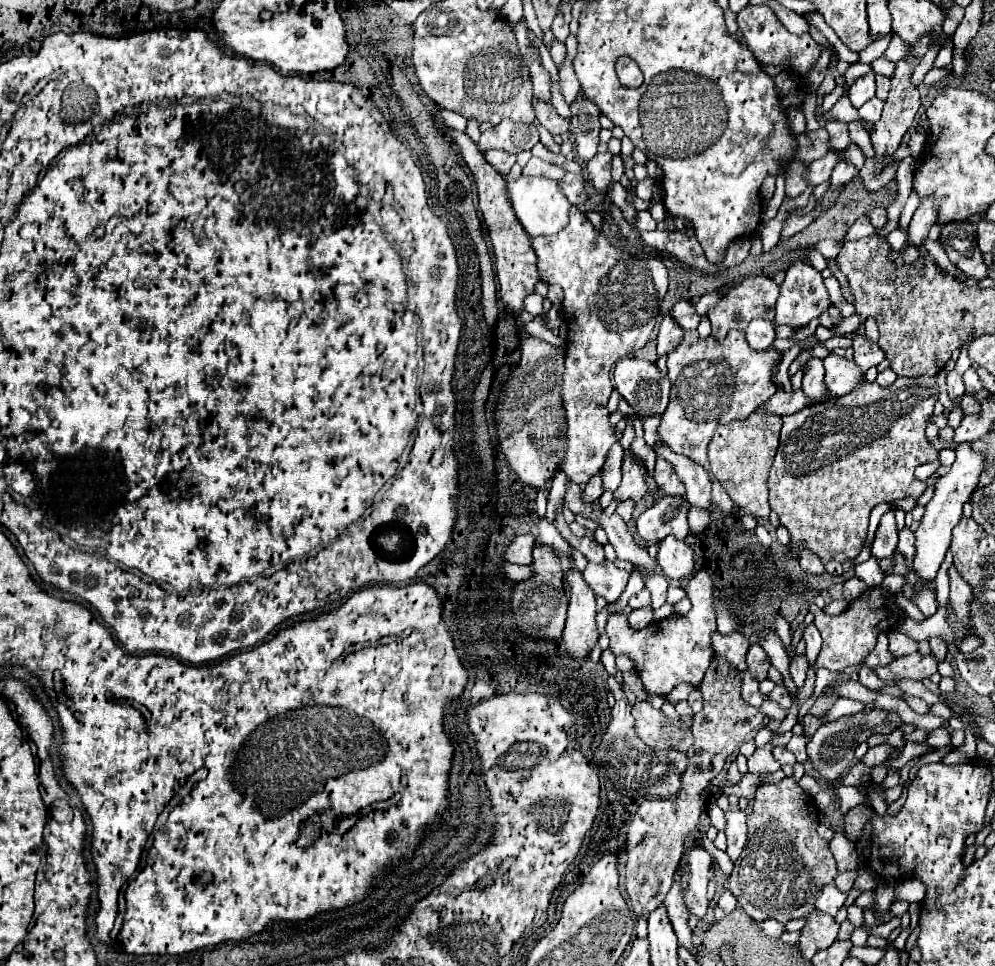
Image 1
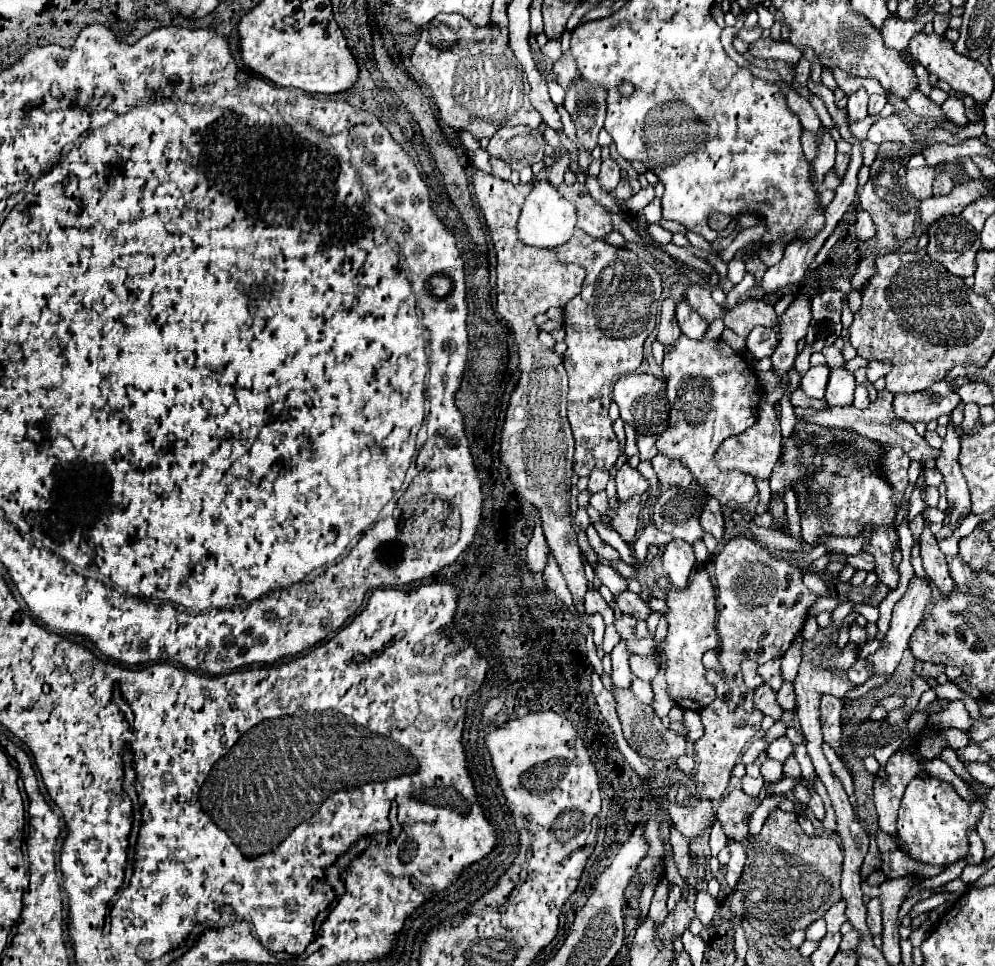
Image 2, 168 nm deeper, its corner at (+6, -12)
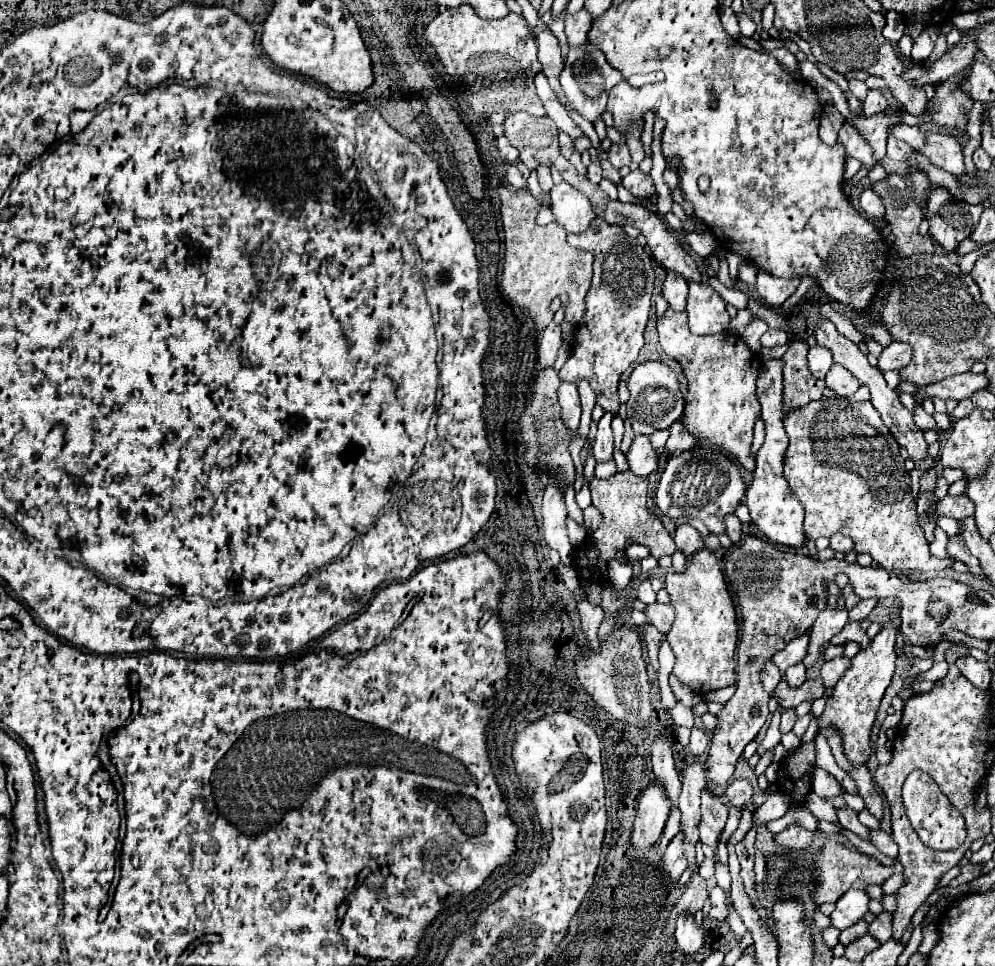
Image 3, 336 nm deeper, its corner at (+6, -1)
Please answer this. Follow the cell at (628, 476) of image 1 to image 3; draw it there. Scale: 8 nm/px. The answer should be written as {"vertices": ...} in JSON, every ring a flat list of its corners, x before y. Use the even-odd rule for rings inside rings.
{"vertices":[[636,436,626,456,630,462,630,470,638,476,650,476,658,470,658,452,652,448,648,436]]}

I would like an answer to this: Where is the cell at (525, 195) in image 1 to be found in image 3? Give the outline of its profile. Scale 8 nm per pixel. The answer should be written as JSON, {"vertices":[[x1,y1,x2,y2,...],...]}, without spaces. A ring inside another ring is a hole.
{"vertices":[[566,182,552,188,552,212,566,232,582,232,596,218,590,200]]}

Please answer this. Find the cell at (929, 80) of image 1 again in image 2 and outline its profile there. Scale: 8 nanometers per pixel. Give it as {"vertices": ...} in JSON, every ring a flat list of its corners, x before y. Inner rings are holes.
{"vertices":[[950,95,950,97,940,105,940,109,942,109,944,115,946,115,948,119,952,119,954,123,958,123,958,125,968,125,968,117,966,117,966,113,964,113,964,103,962,103,960,97]]}

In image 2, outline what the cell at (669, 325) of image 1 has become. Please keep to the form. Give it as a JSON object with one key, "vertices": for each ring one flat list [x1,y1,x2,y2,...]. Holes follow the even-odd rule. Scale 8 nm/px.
{"vertices":[[666,299,662,303,662,313,660,313,656,341,662,343,664,347,666,345,674,345,674,341,678,341,678,337,680,337,680,329,678,329,676,317,674,317,674,309,676,309,676,303,672,299]]}

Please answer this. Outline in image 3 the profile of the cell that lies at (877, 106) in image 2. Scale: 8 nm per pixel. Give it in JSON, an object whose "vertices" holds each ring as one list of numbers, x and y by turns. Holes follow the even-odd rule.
{"vertices":[[868,90,868,96,866,96,864,104,862,104,864,116,874,116,874,114,886,110,886,108,888,108,888,102,886,102,884,94,878,92,878,90]]}

